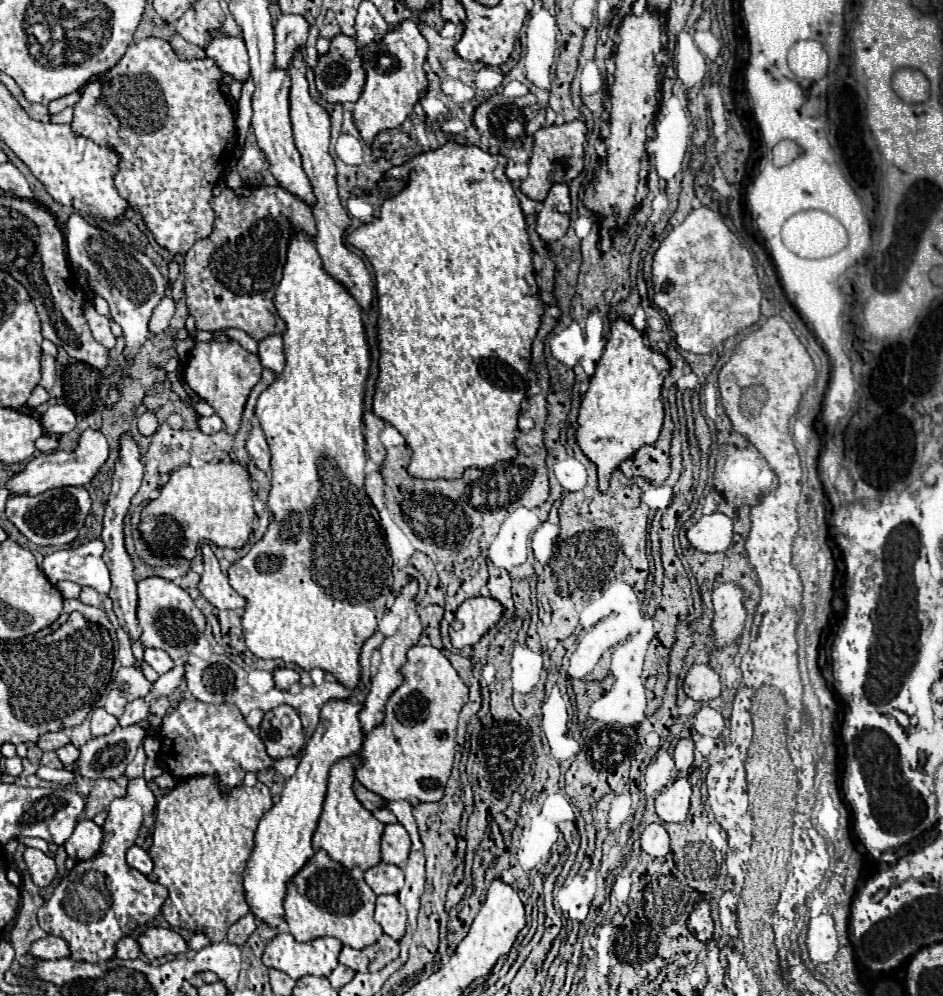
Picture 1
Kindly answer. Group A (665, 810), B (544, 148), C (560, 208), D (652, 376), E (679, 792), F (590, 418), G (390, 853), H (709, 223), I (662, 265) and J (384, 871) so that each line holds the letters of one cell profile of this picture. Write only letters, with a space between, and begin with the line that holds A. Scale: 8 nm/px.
A E
B
C
D F
G
H I
J

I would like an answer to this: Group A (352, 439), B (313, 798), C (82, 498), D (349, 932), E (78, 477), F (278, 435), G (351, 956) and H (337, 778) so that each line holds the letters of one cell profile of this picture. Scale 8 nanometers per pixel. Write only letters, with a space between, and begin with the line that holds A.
A F
B
C
D
E
G
H

